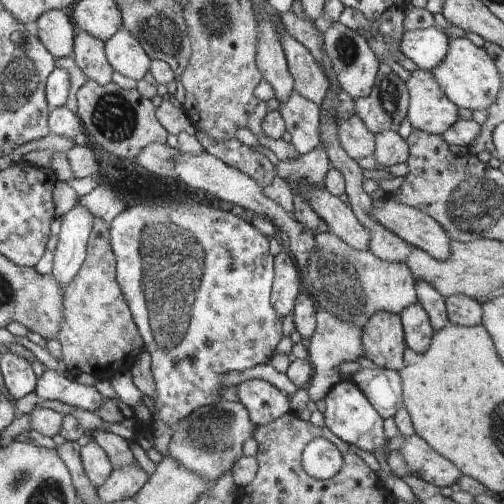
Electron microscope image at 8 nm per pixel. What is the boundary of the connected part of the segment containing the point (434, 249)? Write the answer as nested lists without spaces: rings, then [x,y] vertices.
[[[385,197],[382,208],[375,208],[372,217],[384,228],[398,234],[414,247],[427,252],[436,260],[450,258],[450,242],[446,230],[420,209],[400,204]]]

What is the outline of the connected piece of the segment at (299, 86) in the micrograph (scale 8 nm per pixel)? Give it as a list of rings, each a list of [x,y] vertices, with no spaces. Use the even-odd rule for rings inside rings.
[[[277,14],[277,17],[279,18],[279,21],[280,21],[280,28],[282,28],[282,32],[280,32],[280,38],[282,38],[282,48],[284,48],[285,57],[287,60],[290,74],[292,75],[292,78],[294,78],[293,90],[296,90],[296,92],[298,92],[298,94],[302,94],[302,96],[304,96],[304,98],[308,98],[308,100],[312,100],[312,102],[314,102],[314,104],[317,104],[320,106],[322,99],[325,98],[326,91],[329,89],[330,84],[329,84],[328,77],[325,74],[324,69],[320,66],[320,64],[318,64],[318,60],[316,60],[316,58],[314,58],[314,56],[312,56],[312,53],[310,52],[310,50],[308,50],[308,48],[306,48],[306,46],[304,46],[301,42],[298,42],[298,40],[296,40],[295,38],[292,38],[292,36],[290,36],[290,32],[288,32],[288,30],[286,30],[286,28],[284,28],[284,24],[282,24],[282,21],[280,20],[280,16],[278,14]]]

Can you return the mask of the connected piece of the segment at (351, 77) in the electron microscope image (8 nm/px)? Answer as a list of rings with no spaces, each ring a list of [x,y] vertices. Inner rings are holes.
[[[336,21],[332,22],[328,29],[323,32],[323,42],[336,78],[338,78],[338,84],[342,87],[341,90],[350,94],[353,99],[368,96],[374,82],[376,82],[376,75],[381,62],[364,36]]]

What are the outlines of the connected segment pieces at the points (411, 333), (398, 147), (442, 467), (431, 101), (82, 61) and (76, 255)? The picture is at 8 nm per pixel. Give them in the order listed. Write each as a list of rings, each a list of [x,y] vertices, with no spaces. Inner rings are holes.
[[[416,302],[406,306],[401,312],[401,321],[407,346],[418,354],[424,354],[430,348],[435,329],[422,304]]]
[[[386,130],[375,135],[373,152],[378,166],[390,168],[408,160],[408,143],[396,130]]]
[[[418,435],[406,437],[399,450],[406,462],[406,469],[400,473],[414,474],[430,486],[454,486],[464,476],[448,458],[430,448],[430,444]]]
[[[414,70],[405,83],[409,94],[407,116],[414,129],[441,135],[458,122],[458,106],[444,94],[431,71]]]
[[[84,30],[80,31],[75,36],[72,56],[80,70],[88,76],[87,79],[96,80],[102,86],[112,80],[113,65],[104,56],[102,39],[96,38]]]
[[[76,204],[63,216],[58,245],[54,251],[54,266],[50,272],[60,286],[66,287],[76,278],[86,256],[94,218],[96,216],[82,204]]]

